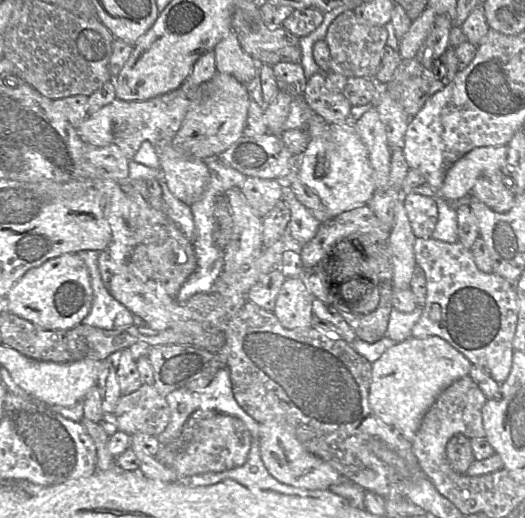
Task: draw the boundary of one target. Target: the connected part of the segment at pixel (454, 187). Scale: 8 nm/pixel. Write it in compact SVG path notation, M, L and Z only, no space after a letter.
M507 145L477 147L469 151L447 170L438 189L440 196L450 203L468 196L477 179L487 170L502 170L509 186L507 153Z

